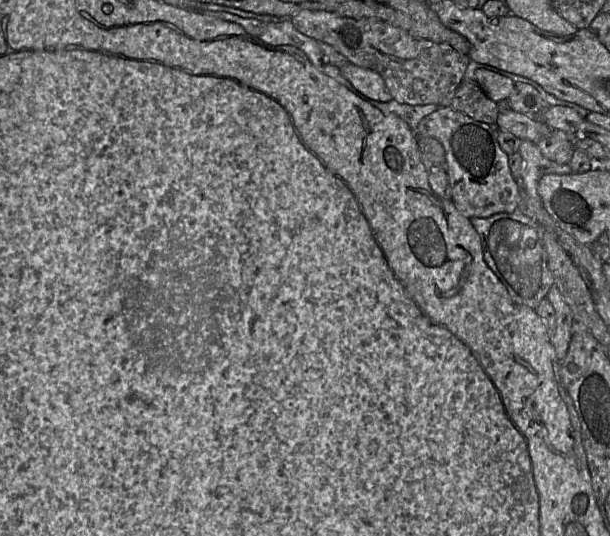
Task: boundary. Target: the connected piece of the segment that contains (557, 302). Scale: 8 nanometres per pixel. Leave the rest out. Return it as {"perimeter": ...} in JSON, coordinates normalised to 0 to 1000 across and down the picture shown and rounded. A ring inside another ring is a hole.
{"perimeter":[[[910,530],[902,537],[895,556],[905,567],[911,586],[911,610],[905,627],[905,642],[913,668],[920,675],[930,660],[941,595],[934,573],[925,562]]]}

